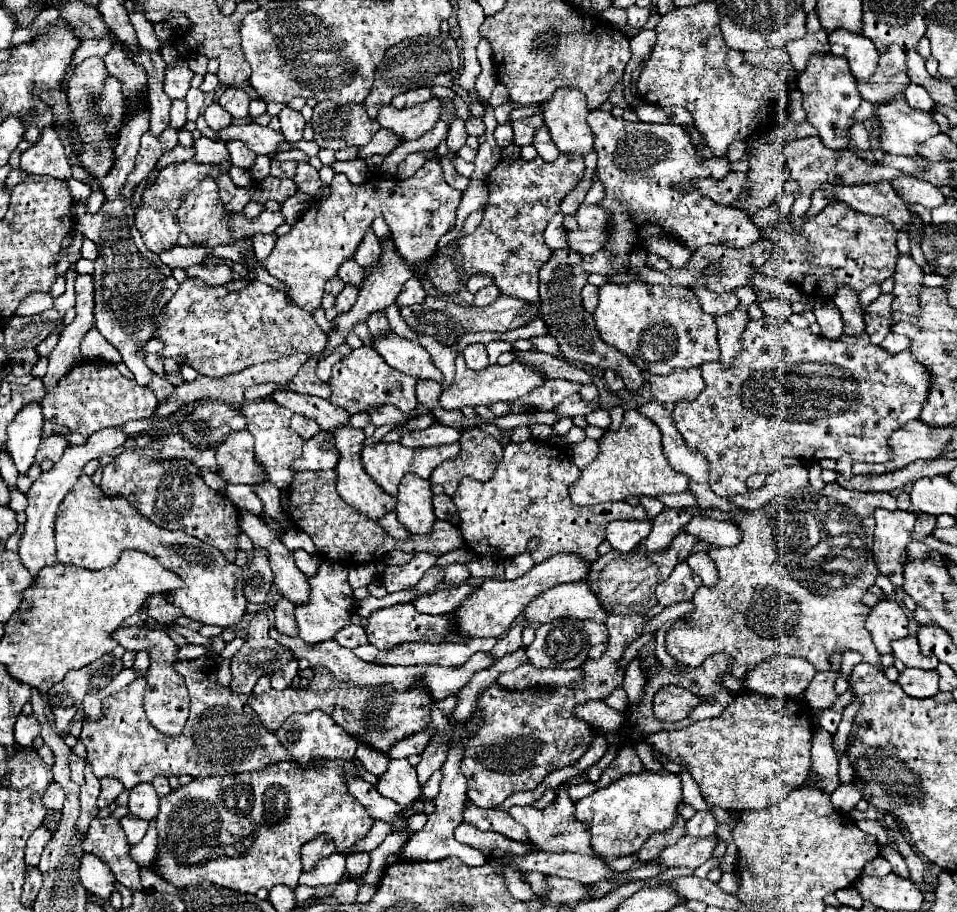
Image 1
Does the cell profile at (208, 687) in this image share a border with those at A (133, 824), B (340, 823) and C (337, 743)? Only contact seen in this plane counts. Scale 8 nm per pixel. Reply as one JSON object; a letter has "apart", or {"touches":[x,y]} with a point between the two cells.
{"A":"apart","B":{"touches":[245,772]},"C":{"touches":[285,747]}}

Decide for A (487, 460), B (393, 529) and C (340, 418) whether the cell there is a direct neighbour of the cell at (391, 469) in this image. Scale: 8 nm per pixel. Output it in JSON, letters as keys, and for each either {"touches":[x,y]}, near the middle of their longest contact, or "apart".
{"A":{"touches":[447,460]},"B":"apart","C":"apart"}

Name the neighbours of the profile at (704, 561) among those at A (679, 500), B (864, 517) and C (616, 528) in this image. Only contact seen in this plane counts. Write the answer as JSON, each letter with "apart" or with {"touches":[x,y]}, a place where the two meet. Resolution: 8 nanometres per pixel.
{"A":"apart","B":{"touches":[716,570]},"C":"apart"}

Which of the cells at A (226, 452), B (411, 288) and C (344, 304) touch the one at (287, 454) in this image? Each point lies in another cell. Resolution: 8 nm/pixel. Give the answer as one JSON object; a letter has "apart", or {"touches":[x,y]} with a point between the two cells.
{"A":{"touches":[253,454]},"B":"apart","C":"apart"}

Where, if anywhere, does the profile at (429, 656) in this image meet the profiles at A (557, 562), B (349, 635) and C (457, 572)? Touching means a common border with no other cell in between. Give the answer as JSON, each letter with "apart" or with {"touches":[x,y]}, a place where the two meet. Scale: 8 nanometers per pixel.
{"A":{"touches":[486,637]},"B":{"touches":[361,645]},"C":"apart"}

